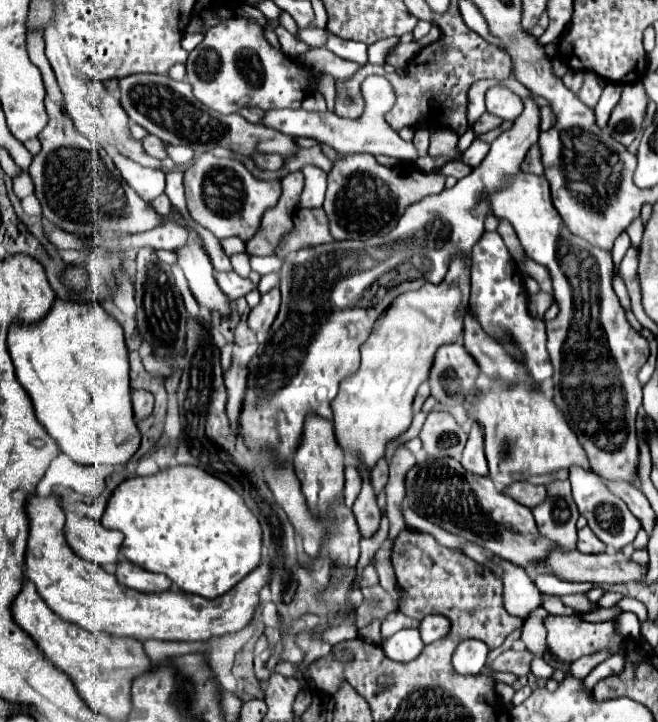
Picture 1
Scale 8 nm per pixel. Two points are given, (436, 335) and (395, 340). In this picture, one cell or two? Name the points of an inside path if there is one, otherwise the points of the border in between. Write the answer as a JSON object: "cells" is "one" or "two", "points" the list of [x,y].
{"cells":"one","points":[[416,328]]}

